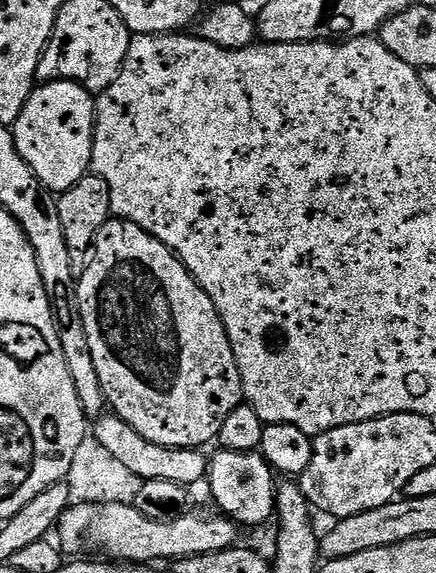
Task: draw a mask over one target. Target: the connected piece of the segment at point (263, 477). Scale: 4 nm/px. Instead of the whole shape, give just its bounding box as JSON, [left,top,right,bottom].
[206,448,278,527]

